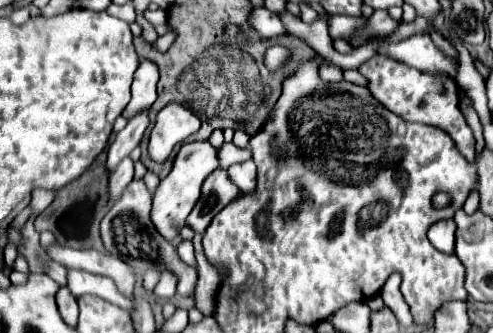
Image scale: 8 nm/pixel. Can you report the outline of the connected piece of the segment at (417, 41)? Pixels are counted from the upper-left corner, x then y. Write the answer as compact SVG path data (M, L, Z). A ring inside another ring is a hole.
M414 35L408 41L402 43L394 43L394 45L386 45L380 39L380 53L394 57L422 73L430 73L430 75L446 75L456 79L458 67L460 67L460 59L452 59L446 57L430 39L430 35Z

